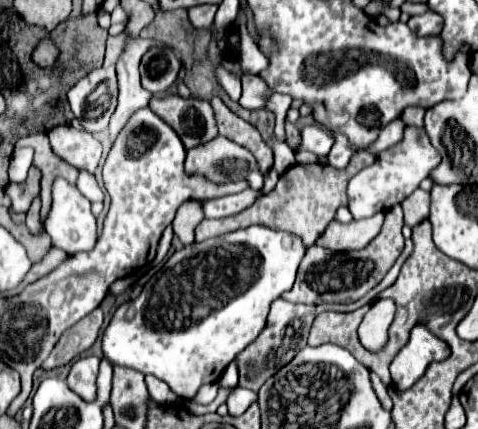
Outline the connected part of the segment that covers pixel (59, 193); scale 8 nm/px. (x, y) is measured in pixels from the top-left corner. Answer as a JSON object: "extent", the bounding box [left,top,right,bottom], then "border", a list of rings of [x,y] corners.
{"extent":[46,177,96,255],"border":[[[56,177],[52,183],[52,207],[46,217],[46,233],[52,239],[54,247],[64,249],[68,255],[78,251],[90,251],[96,243],[96,217],[90,211],[90,201],[76,189],[76,185],[68,183],[62,177]]]}

